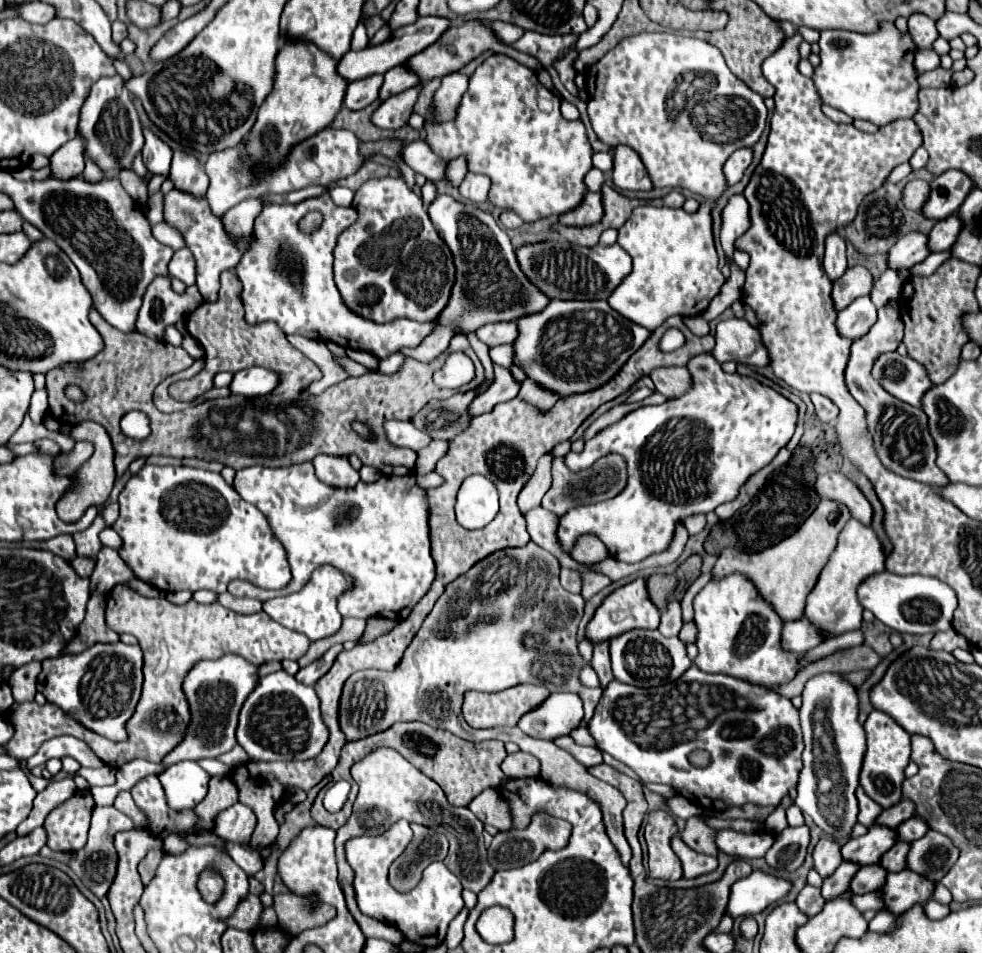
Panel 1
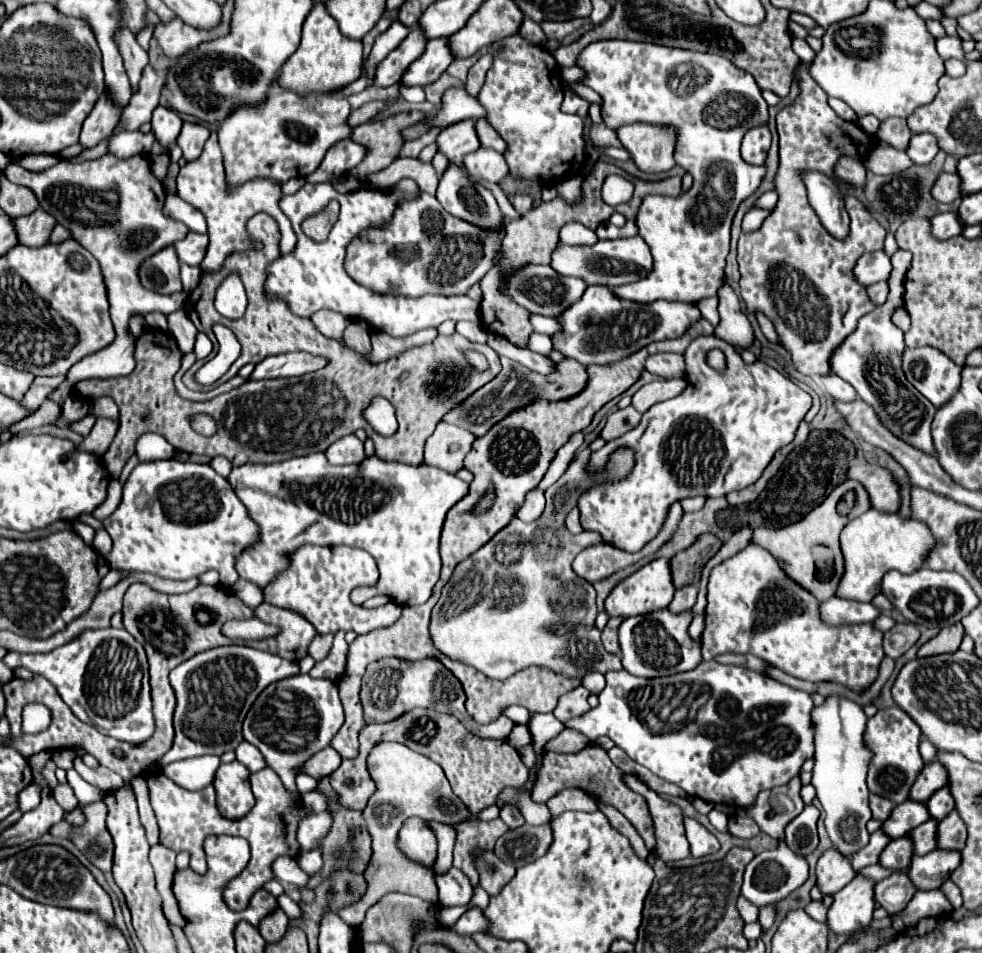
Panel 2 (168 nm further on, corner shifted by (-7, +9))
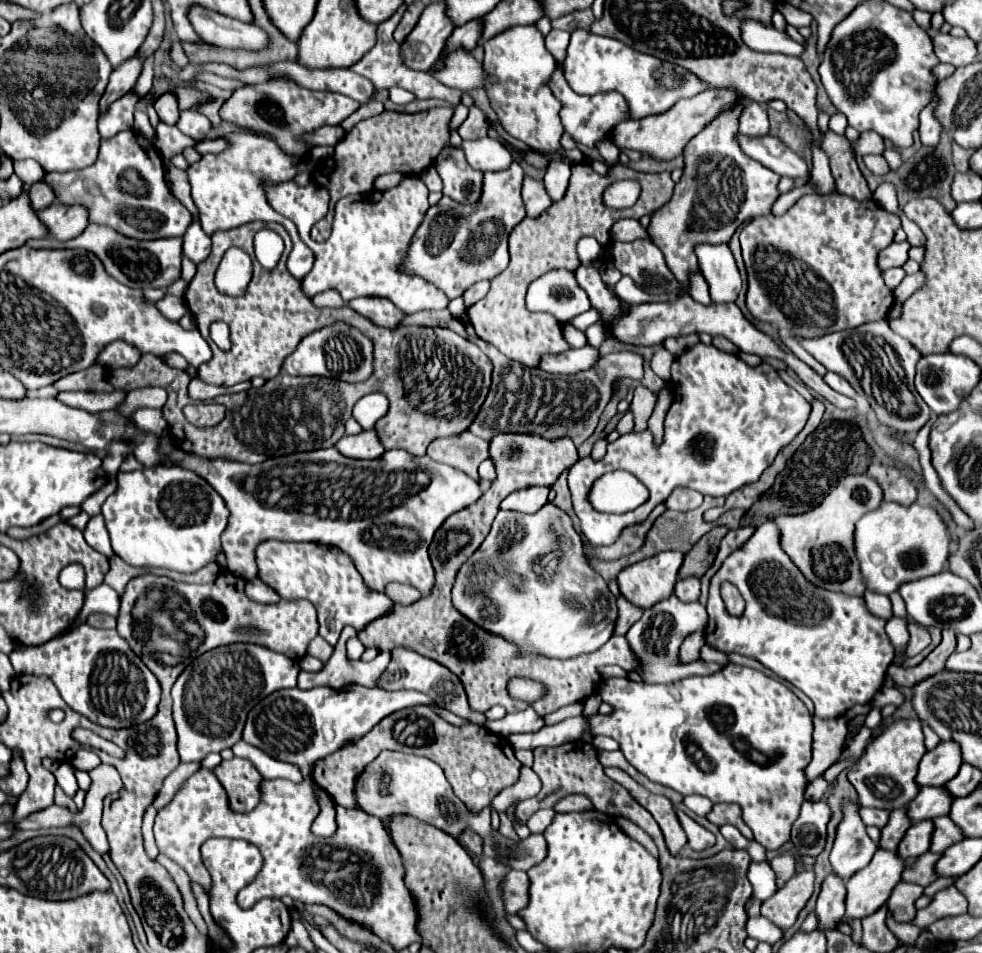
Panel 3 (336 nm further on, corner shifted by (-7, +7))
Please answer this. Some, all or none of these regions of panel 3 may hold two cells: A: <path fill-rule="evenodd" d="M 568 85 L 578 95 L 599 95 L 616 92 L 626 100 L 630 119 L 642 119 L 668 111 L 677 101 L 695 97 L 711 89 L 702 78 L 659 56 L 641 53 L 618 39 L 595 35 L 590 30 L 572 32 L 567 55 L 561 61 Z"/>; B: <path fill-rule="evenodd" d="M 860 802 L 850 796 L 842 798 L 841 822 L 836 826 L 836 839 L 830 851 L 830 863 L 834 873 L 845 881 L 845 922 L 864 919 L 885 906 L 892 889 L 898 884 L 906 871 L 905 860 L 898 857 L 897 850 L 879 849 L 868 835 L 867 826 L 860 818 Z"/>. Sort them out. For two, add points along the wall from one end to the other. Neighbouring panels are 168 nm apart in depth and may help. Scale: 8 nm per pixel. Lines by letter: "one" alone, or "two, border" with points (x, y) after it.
A: one
B: two, border (878, 848), (869, 863), (854, 872), (847, 881)

